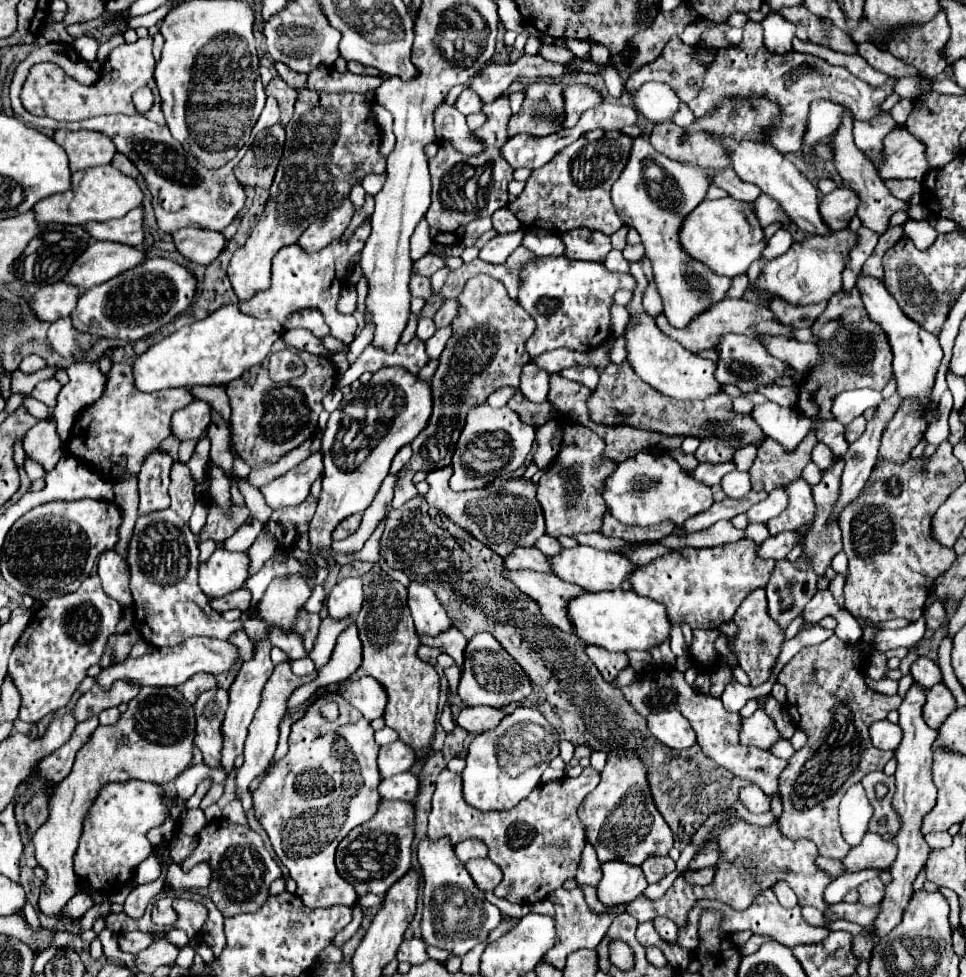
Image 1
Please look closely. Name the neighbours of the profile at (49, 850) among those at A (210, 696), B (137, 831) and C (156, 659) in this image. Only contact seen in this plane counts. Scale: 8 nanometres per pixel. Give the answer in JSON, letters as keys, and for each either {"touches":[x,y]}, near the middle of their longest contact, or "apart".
{"A":{"touches":[195,724]},"B":{"touches":[89,812]},"C":{"touches":[158,686]}}

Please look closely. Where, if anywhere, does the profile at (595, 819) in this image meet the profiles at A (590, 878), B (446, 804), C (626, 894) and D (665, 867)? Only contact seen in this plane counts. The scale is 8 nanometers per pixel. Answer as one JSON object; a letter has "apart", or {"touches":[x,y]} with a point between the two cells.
{"A":{"touches":[594,850]},"B":{"touches":[579,806]},"C":{"touches":[622,862]},"D":{"touches":[651,856]}}

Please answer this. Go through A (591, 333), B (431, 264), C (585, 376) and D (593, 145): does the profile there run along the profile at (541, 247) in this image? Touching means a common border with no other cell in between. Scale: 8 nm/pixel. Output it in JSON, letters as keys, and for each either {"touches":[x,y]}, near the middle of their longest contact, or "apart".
{"A":{"touches":[550,256]},"B":"apart","C":"apart","D":{"touches":[543,229]}}

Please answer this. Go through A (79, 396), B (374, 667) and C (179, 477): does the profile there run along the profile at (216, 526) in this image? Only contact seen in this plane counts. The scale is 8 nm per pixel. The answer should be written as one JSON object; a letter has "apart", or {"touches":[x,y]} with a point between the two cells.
{"A":"apart","B":"apart","C":{"touches":[195,492]}}

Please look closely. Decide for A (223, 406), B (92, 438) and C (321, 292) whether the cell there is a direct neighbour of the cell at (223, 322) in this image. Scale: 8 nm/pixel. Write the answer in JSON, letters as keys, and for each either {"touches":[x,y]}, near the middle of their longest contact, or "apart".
{"A":{"touches":[207,384]},"B":{"touches":[155,390]},"C":{"touches":[250,315]}}

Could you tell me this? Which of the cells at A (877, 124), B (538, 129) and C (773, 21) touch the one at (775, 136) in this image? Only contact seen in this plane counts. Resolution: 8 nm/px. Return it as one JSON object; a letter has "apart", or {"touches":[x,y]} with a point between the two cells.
{"A":{"touches":[870,117]},"B":"apart","C":{"touches":[765,44]}}

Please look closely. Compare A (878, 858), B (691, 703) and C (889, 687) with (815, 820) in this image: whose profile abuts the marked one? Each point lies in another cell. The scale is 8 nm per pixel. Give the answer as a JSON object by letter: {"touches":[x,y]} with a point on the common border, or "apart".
{"A":{"touches":[845,854]},"B":{"touches":[779,776]},"C":{"touches":[873,689]}}

